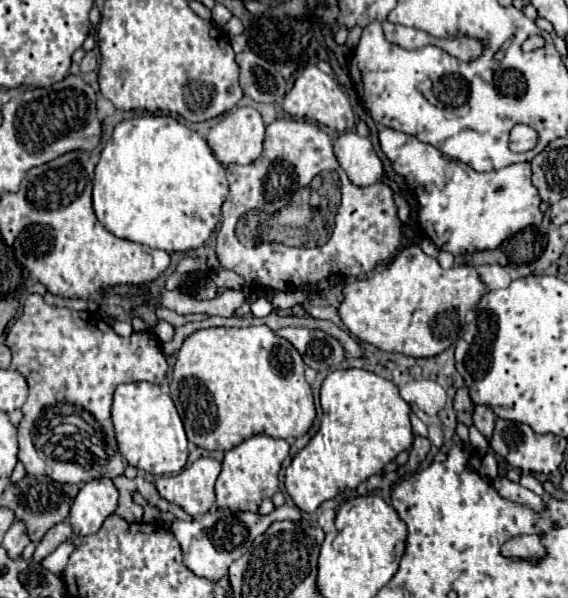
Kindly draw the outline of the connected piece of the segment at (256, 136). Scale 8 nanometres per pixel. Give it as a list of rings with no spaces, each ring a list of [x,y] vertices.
[[[238,107],[234,111],[228,111],[222,117],[218,117],[218,123],[208,133],[208,145],[210,145],[212,153],[214,153],[214,157],[222,165],[230,165],[230,163],[250,165],[262,153],[264,129],[266,129],[266,125],[264,125],[264,121],[262,121],[262,117],[260,117],[260,113],[256,109],[252,109],[252,107]]]

